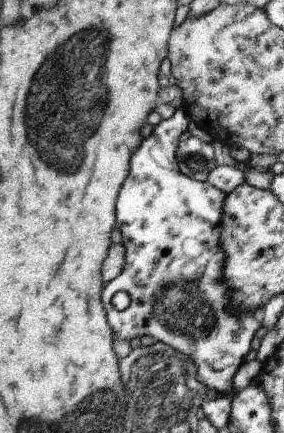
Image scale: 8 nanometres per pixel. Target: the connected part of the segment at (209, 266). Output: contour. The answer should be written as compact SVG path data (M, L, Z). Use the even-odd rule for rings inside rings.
M184 108L178 109L169 119L162 119L156 126L154 126L154 132L142 140L140 146L142 146L142 152L138 152L138 156L134 156L134 172L130 172L129 178L126 179L126 188L122 188L122 196L118 196L116 211L118 228L121 231L122 242L125 248L125 264L122 268L120 276L114 278L109 282L109 286L106 287L106 312L109 313L109 322L112 326L113 334L118 338L124 338L124 340L134 340L134 338L142 338L142 336L152 336L159 342L164 342L172 348L176 348L178 352L185 353L188 358L192 358L194 363L198 366L198 380L202 384L206 384L208 388L216 390L217 393L226 393L229 396L232 395L232 380L234 374L238 372L238 368L247 360L250 360L250 356L247 356L249 352L254 352L254 340L258 340L261 335L264 334L264 312L259 308L256 310L244 310L244 308L234 308L234 302L232 302L232 290L224 284L223 272L224 270L224 250L221 247L221 221L224 215L225 199L227 194L222 192L221 189L216 188L208 181L194 180L193 177L186 176L177 164L177 147L180 141L180 136L184 134L184 131L189 128L189 124L192 122L189 114ZM116 292L126 292L130 296L130 305L122 312L118 312L112 305L112 296Z

